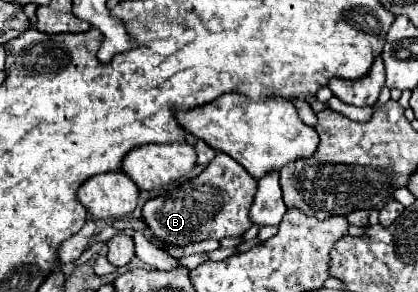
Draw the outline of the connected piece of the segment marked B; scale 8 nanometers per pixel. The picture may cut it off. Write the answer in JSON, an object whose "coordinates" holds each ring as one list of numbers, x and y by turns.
{"coordinates":[[217,153,215,159,197,177,183,181,165,195,145,201,141,207,141,219,151,229,153,237,171,245,189,245,209,237,241,237,253,223,249,221,249,209,253,195,257,191,257,181,237,165,225,153]]}

